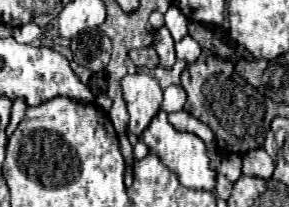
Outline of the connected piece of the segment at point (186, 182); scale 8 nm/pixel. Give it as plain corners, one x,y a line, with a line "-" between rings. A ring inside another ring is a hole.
163,110
153,120
147,126
147,130
143,132
143,142
149,146
149,152
159,156
161,162
173,174
177,174
179,182
185,188
191,188
191,190
213,190
217,186
217,172
211,166
211,158
209,158
209,150
207,150
205,142
199,136
191,134
191,132
175,130
169,124
169,120
167,120
167,112
163,112
-
153,120
159,120
159,122
155,122
155,126
153,126

